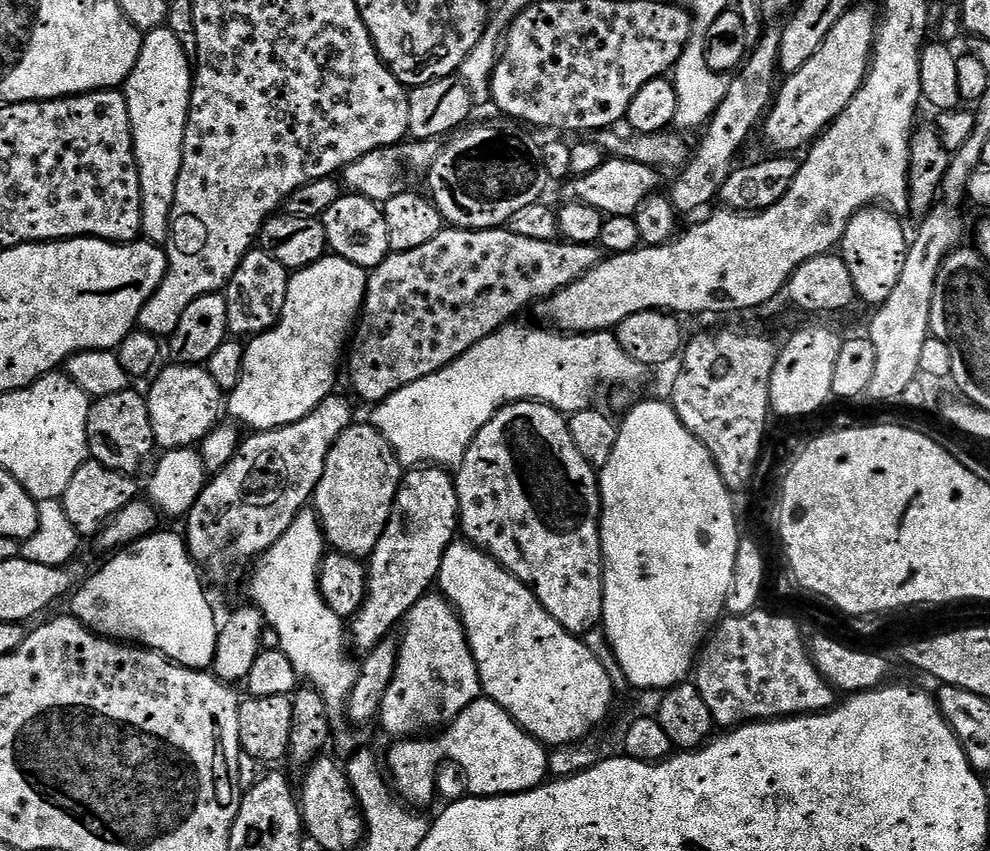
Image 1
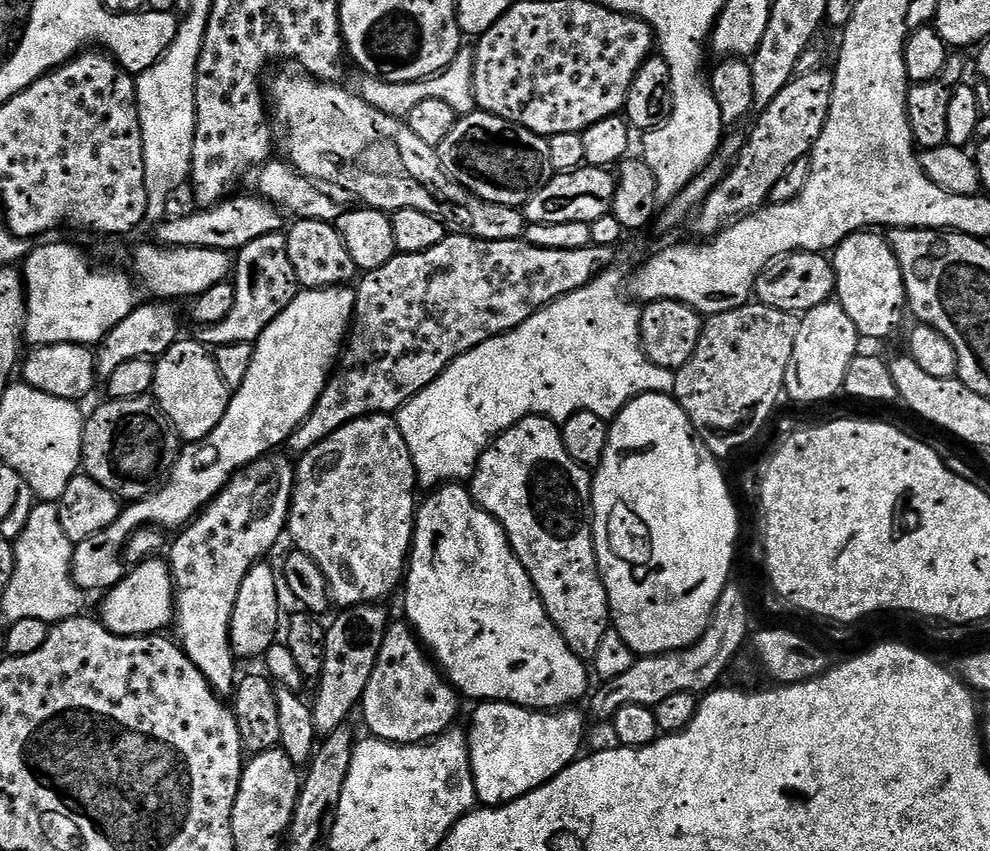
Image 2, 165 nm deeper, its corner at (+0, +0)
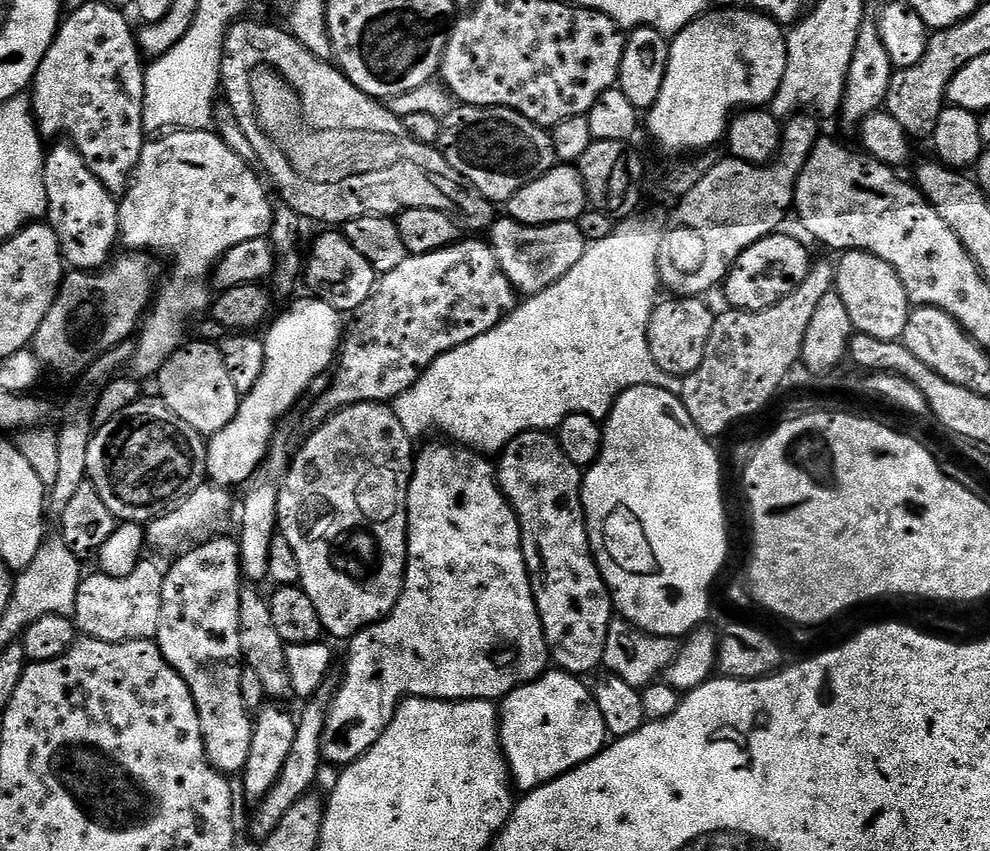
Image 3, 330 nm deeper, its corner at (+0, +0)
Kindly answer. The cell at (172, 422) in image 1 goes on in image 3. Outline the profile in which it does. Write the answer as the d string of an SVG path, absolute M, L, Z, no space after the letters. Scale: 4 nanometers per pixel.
M196 338L193 344L185 343L161 366L158 373L159 380L159 399L163 400L171 412L178 414L178 418L182 418L182 422L186 422L186 426L194 426L194 430L198 430L205 438L218 434L218 430L222 430L222 426L230 426L234 414L238 414L238 406L242 397L238 394L238 390L234 390L234 385L230 382L230 373L226 371L226 362L222 362L219 343L209 342L204 338Z

